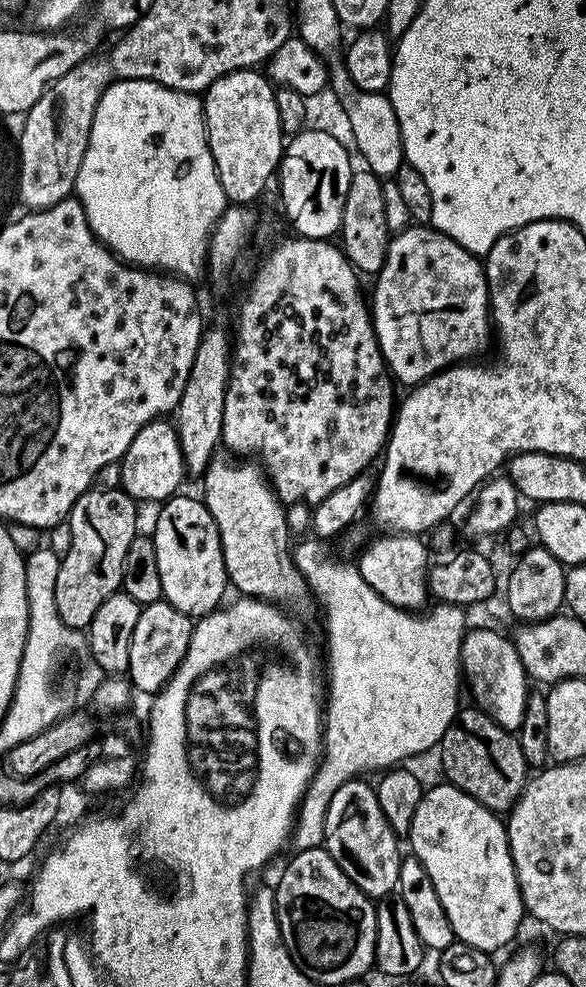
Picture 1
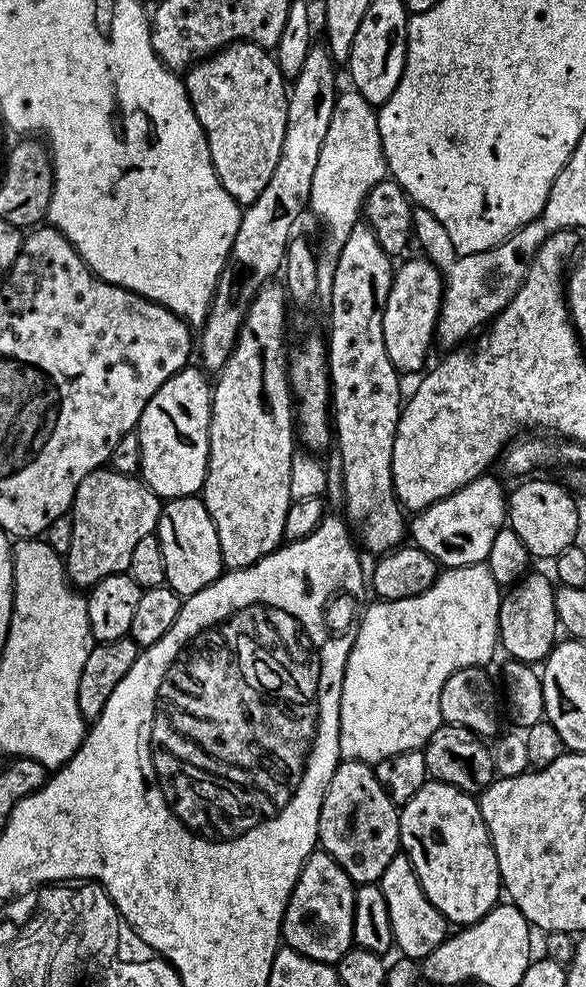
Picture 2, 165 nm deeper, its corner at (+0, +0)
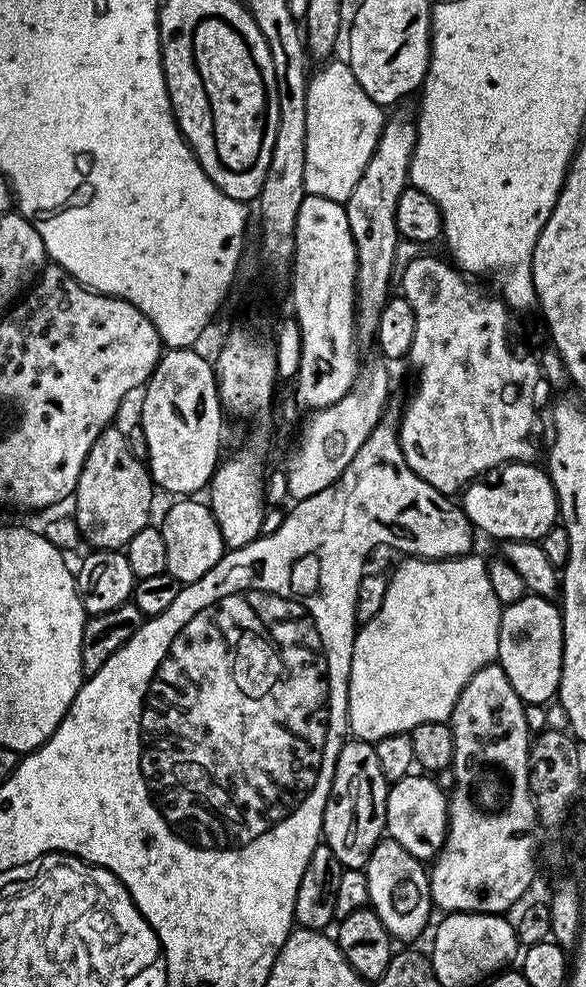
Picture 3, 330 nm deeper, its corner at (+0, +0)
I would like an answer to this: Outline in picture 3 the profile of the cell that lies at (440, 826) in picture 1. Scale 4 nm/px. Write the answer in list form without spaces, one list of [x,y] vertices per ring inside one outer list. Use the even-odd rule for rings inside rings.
[[[409,774],[389,787],[386,798],[387,835],[422,862],[435,861],[448,837],[448,796],[428,774]]]

